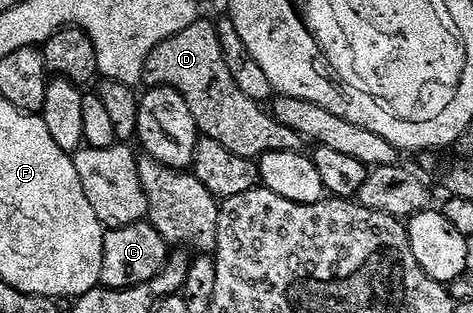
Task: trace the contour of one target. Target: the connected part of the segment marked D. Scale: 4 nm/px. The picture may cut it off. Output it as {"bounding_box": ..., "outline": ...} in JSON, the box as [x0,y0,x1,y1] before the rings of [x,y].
{"bounding_box":[143,17,301,160],"outline":[[[207,17],[197,19],[194,25],[182,29],[182,33],[162,41],[162,45],[158,45],[154,53],[146,57],[143,86],[172,87],[183,97],[186,105],[190,105],[190,113],[194,113],[194,121],[201,136],[218,141],[218,145],[226,145],[226,149],[230,149],[230,153],[238,153],[238,157],[259,160],[268,153],[301,150],[301,135],[294,133],[294,129],[286,129],[286,125],[279,123],[261,104],[250,101],[250,97],[246,97],[246,93],[238,89],[238,81],[234,81],[234,73],[230,73],[230,65],[224,56],[216,23]]]}

